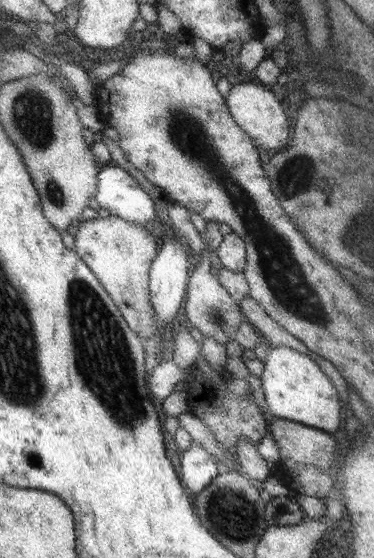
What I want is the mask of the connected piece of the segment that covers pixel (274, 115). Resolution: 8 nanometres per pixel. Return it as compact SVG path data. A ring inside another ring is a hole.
M244 79L232 86L225 103L232 119L239 129L252 139L254 147L276 151L286 147L288 142L288 121L272 88L259 85L252 79Z

